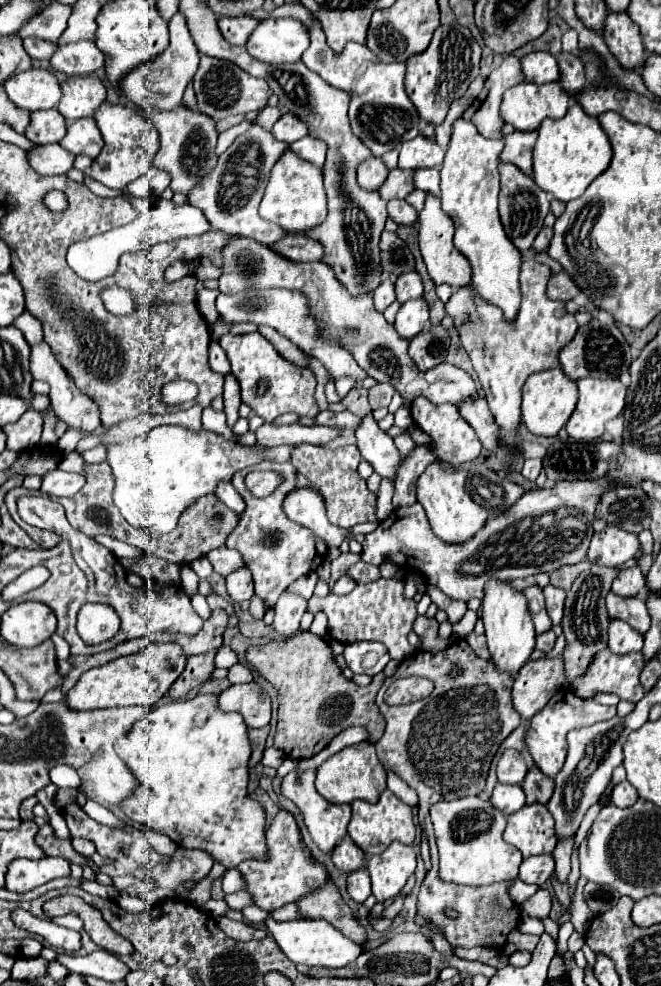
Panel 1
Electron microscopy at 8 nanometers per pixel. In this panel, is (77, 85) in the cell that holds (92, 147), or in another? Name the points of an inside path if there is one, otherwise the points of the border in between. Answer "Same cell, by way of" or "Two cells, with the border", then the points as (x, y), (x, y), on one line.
Two cells, with the border (69, 123), (74, 122), (74, 120), (79, 120), (80, 118), (94, 117)

